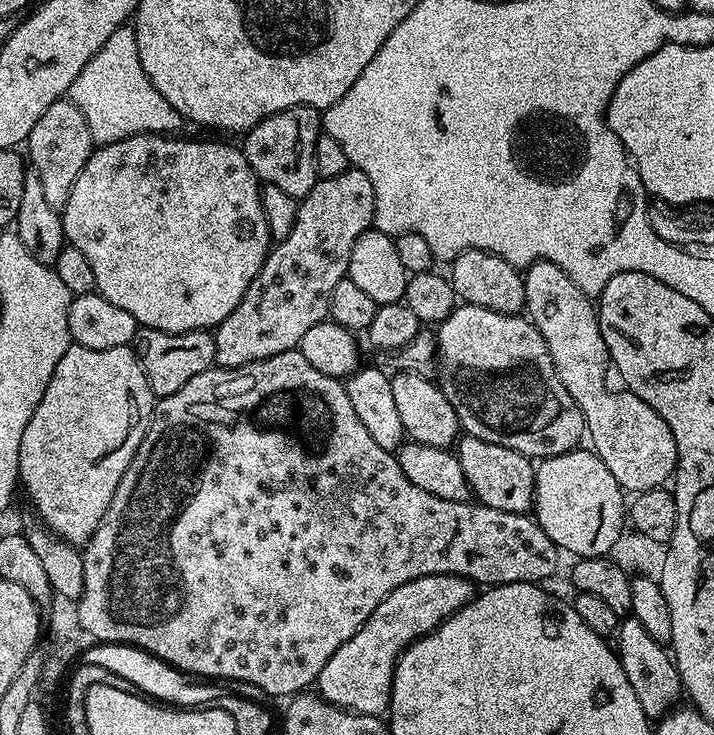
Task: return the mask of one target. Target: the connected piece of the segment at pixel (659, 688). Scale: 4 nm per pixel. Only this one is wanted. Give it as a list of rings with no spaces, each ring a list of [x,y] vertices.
[[[634,618],[621,619],[620,627],[616,629],[614,637],[614,651],[620,658],[622,670],[626,670],[626,678],[638,697],[642,710],[650,718],[663,718],[672,711],[676,700],[682,696],[680,675],[676,669],[675,659],[670,655],[669,649],[650,638],[642,627],[642,622]]]

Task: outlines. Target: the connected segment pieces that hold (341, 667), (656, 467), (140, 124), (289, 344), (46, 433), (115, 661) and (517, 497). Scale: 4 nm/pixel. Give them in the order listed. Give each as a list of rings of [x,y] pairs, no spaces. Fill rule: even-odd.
[[[446,574],[423,576],[390,590],[354,638],[342,642],[342,646],[334,650],[334,658],[322,666],[314,685],[320,699],[338,708],[359,712],[361,716],[383,717],[392,697],[392,675],[401,652],[446,622],[446,618],[462,610],[462,606],[469,604],[477,592],[473,581]]]
[[[536,260],[529,264],[523,277],[526,290],[524,307],[527,315],[546,342],[546,350],[554,362],[554,370],[562,386],[566,386],[570,398],[574,398],[574,402],[582,410],[587,439],[592,439],[591,451],[595,452],[598,458],[602,458],[602,462],[606,462],[606,470],[614,474],[625,493],[639,494],[667,485],[676,471],[674,434],[670,434],[670,426],[666,426],[666,422],[662,422],[659,414],[650,406],[646,406],[642,398],[627,390],[615,392],[614,389],[608,388],[610,361],[606,342],[602,338],[597,305],[586,293],[578,290],[578,286],[574,286],[572,279],[558,265],[549,260]]]
[[[132,26],[114,30],[114,34],[102,42],[102,50],[98,50],[98,54],[94,54],[94,58],[82,66],[82,74],[74,78],[67,99],[82,110],[82,118],[86,118],[86,126],[90,126],[92,142],[96,146],[113,144],[143,132],[176,134],[186,124],[178,110],[174,110],[174,106],[170,106],[170,102],[158,94],[150,78],[146,78],[142,58],[138,58],[136,29]]]
[[[349,166],[342,174],[338,174],[338,178],[317,179],[315,186],[299,201],[294,230],[290,230],[290,234],[286,234],[286,238],[269,251],[262,270],[254,282],[250,282],[242,302],[238,302],[230,318],[216,325],[216,364],[221,368],[241,368],[274,354],[299,349],[302,334],[306,334],[310,326],[318,326],[318,322],[328,316],[330,290],[334,290],[334,285],[347,277],[350,250],[354,250],[354,242],[358,242],[361,234],[373,227],[373,214],[374,186],[370,186],[370,178],[366,178],[362,170]]]
[[[72,343],[66,354],[62,354],[62,362],[58,362],[58,370],[54,370],[46,394],[42,394],[42,402],[38,402],[34,414],[30,414],[30,422],[26,422],[20,447],[19,478],[36,507],[35,515],[59,539],[73,546],[84,546],[94,530],[98,530],[98,522],[102,522],[114,498],[114,490],[118,490],[118,482],[122,482],[122,474],[126,474],[146,434],[153,407],[152,387],[131,347],[86,350],[86,346]]]
[[[100,642],[90,646],[92,647],[85,653],[84,651],[81,653],[81,663],[103,666],[112,674],[118,675],[123,683],[135,691],[161,703],[171,704],[178,708],[197,708],[214,704],[226,693],[223,687],[214,685],[217,683],[201,682],[191,678],[187,673],[173,667],[172,664],[130,644]]]
[[[467,434],[459,437],[454,448],[458,462],[462,462],[462,474],[470,486],[473,497],[479,503],[494,510],[531,513],[536,499],[536,470],[533,461],[506,446],[486,442]]]

